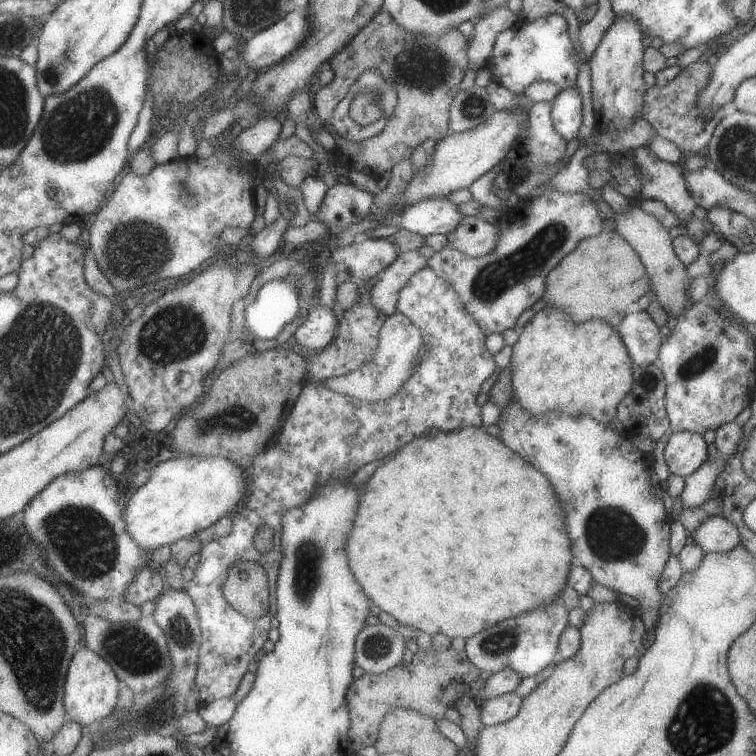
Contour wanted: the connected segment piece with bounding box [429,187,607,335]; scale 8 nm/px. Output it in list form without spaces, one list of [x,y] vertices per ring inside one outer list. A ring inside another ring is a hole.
[[[548,187],[543,190],[543,195],[533,198],[532,204],[526,206],[524,214],[510,214],[510,220],[502,224],[501,238],[493,252],[484,257],[470,257],[449,244],[429,260],[429,267],[462,296],[468,312],[487,335],[494,333],[502,335],[505,330],[515,328],[518,318],[526,310],[545,298],[552,270],[556,269],[581,241],[596,237],[606,229],[604,216],[590,195],[580,192],[565,193],[555,187]]]

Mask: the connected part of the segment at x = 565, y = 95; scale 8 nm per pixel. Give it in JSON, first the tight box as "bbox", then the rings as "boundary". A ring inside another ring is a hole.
{"bbox":[553,88,583,142],"boundary":[[[577,88],[561,91],[553,102],[556,133],[566,142],[580,138],[583,128],[583,100]]]}

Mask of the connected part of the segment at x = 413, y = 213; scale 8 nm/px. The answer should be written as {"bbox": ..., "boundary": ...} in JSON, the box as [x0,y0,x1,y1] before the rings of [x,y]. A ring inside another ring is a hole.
{"bbox":[399,198,465,237],"boundary":[[[448,198],[431,199],[404,209],[399,223],[403,229],[426,237],[434,234],[449,236],[460,228],[465,218],[456,202]]]}

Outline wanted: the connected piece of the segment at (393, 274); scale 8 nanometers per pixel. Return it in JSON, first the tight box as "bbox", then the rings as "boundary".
{"bbox":[371,262,401,316],"boundary":[[[398,262],[381,275],[371,293],[379,310],[388,316],[398,313],[396,305],[401,300],[401,294],[398,294]]]}

